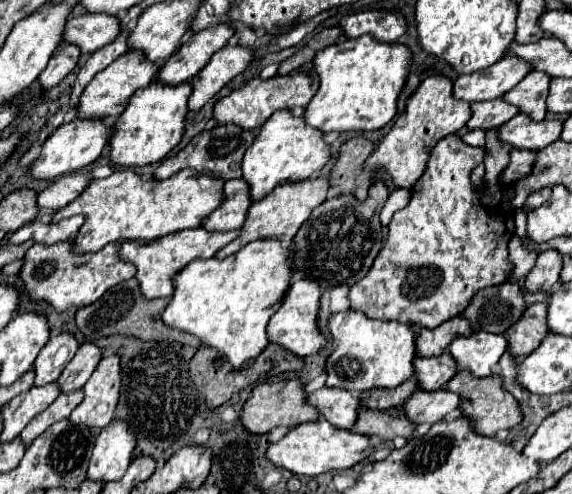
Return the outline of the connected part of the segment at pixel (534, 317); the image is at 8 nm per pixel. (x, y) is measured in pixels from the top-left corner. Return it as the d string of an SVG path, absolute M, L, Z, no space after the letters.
M545 303L529 305L525 315L521 315L521 319L513 327L509 327L509 331L505 331L505 337L509 339L507 351L515 357L515 361L529 355L549 333L545 327L545 315L547 315Z

